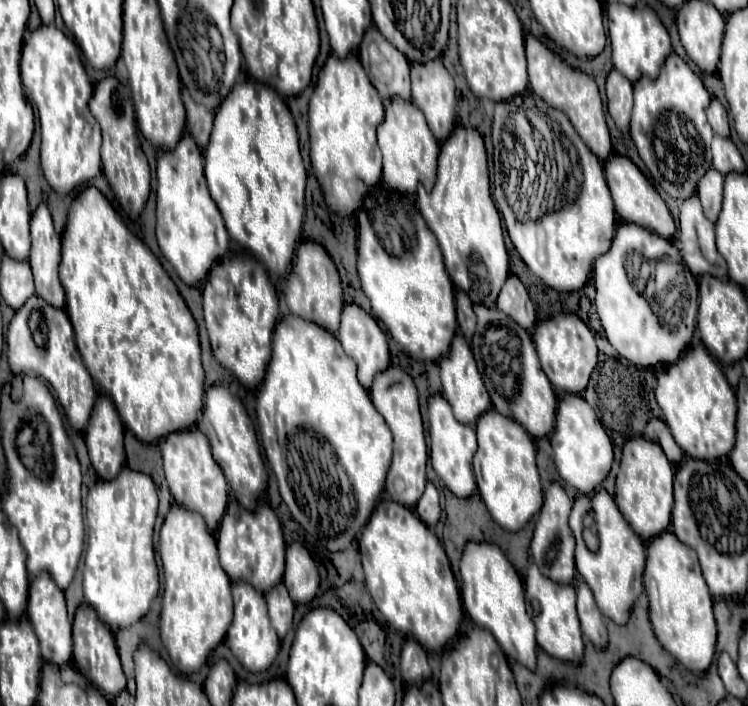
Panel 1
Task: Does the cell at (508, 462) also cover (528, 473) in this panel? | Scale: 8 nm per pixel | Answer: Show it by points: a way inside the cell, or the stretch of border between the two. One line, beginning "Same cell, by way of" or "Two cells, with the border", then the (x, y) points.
Same cell, by way of (518, 469)

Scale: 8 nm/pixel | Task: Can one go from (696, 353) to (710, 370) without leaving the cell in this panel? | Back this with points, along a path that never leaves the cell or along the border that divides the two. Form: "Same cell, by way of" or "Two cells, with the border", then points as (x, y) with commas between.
Same cell, by way of (705, 362)

